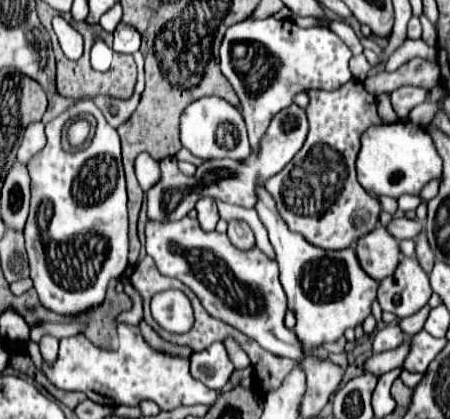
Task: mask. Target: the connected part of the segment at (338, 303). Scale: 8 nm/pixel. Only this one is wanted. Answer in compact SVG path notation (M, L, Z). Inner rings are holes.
M258 186L258 202L254 208L256 208L262 224L268 230L270 244L274 246L276 262L280 264L280 282L288 296L288 310L292 310L296 314L298 322L294 326L294 332L298 334L302 346L308 350L308 348L314 348L320 344L336 342L348 328L356 328L358 324L362 324L370 316L370 306L376 300L378 282L374 278L370 278L362 270L362 266L358 266L358 256L354 256L354 250L352 248L332 250L332 252L322 250L314 244L306 242L306 238L302 238L302 234L294 234L292 230L288 230L286 222L282 222L282 216L278 214L278 210L274 206L272 194L268 194L268 190L264 186Z

